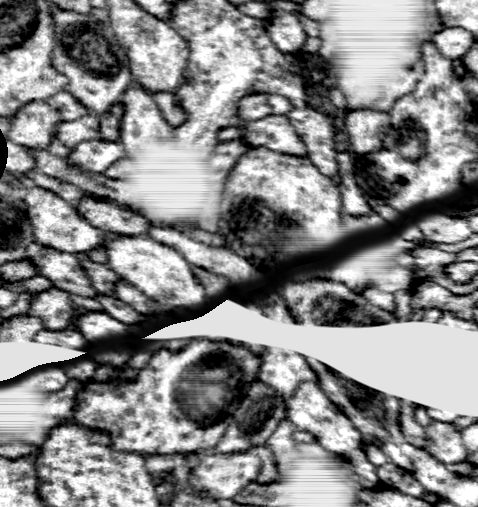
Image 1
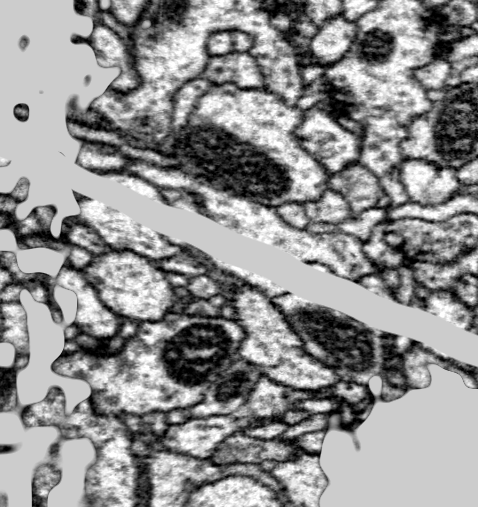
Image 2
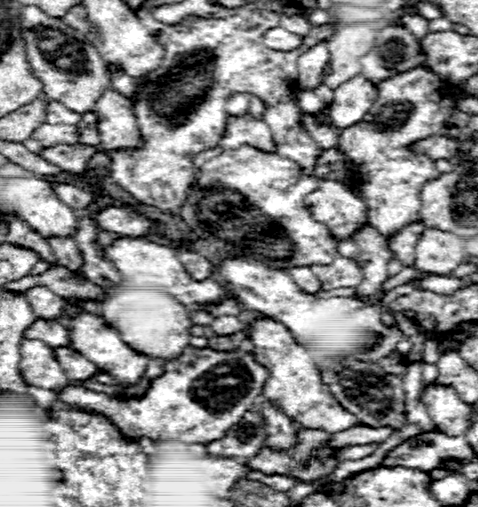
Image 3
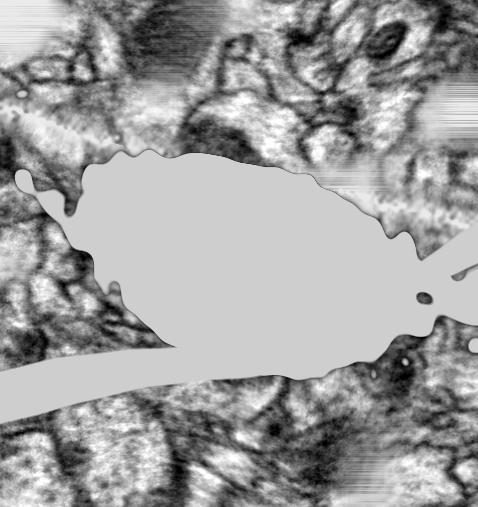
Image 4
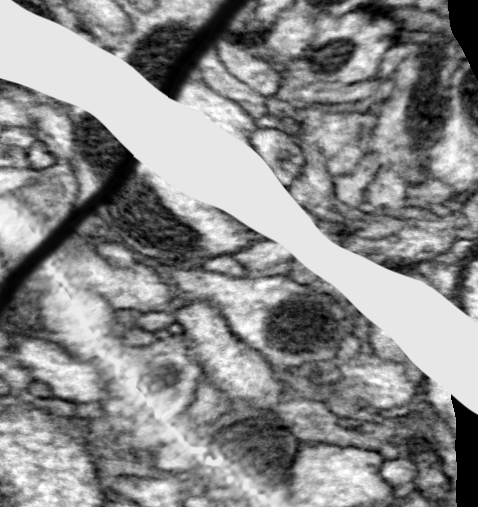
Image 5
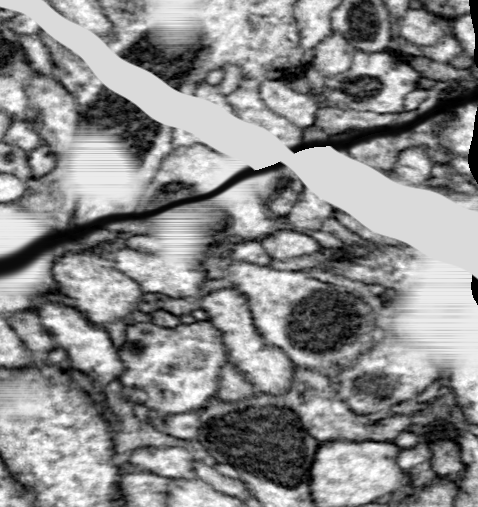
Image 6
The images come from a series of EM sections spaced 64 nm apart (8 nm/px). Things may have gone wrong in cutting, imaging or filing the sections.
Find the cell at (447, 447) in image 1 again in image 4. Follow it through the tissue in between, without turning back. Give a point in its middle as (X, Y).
(464, 374)

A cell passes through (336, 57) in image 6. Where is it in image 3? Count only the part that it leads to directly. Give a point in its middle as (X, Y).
(351, 102)

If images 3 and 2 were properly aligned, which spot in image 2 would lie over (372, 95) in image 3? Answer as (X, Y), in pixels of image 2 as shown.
(357, 23)

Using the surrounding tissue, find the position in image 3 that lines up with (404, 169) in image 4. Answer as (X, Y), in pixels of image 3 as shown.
(413, 238)

